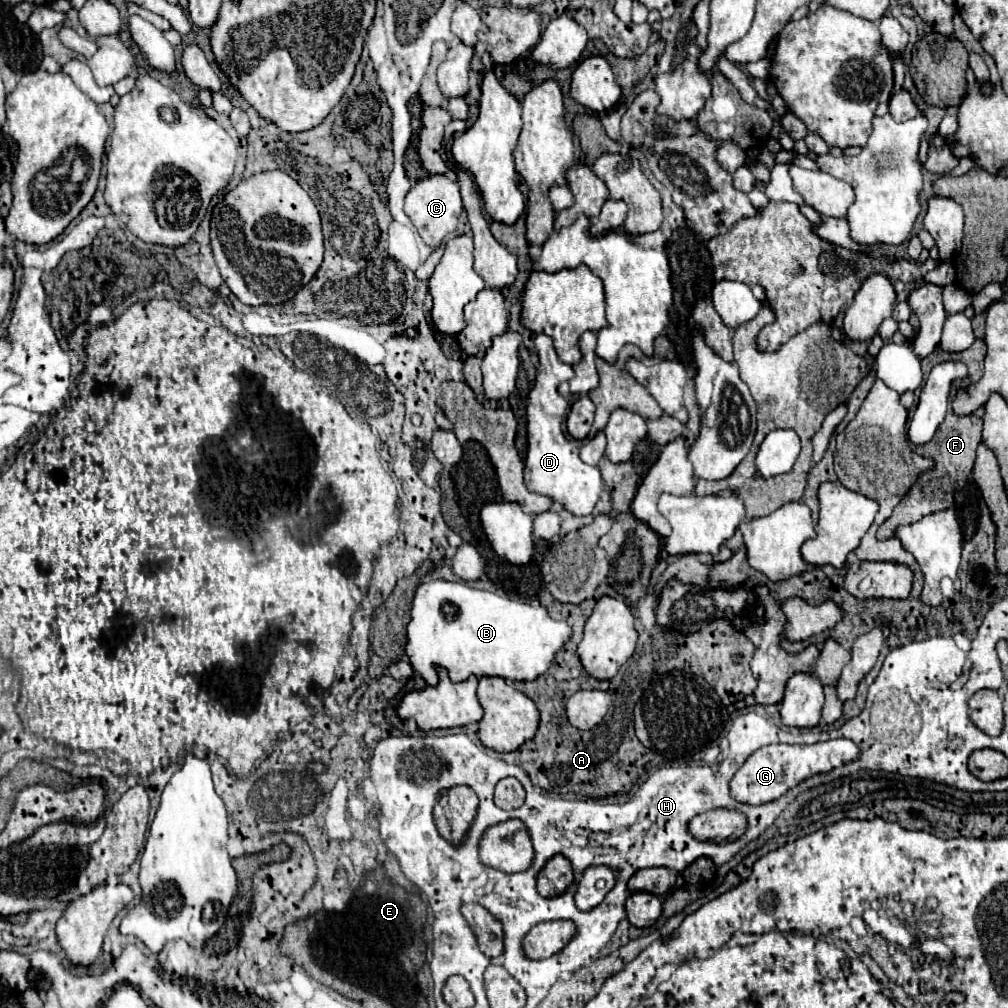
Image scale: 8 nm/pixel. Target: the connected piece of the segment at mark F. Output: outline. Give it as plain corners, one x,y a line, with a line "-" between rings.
954,411
948,413
944,423
938,427
936,435
932,437
934,447
930,451
926,451
926,457
934,461
934,469
926,471
924,475
918,477
918,481
912,485
908,495
896,505
894,513
878,527
878,531
876,531
878,539
890,539
894,535
896,527
914,523
914,521
922,519
924,515
930,515
934,511
941,511
953,505
955,494
958,489
964,487
968,475
972,473
976,447
982,441
980,433
982,433
982,419
978,419
976,415
956,415

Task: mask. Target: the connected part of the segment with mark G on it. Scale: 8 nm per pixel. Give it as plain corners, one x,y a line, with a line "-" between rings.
832,739
814,745
764,745
754,751
746,763
734,773
730,779
730,795
732,799
748,805
762,805
782,797
790,787
798,785
802,779
812,777
816,773
826,773
842,763
850,763
858,759
860,749
850,739

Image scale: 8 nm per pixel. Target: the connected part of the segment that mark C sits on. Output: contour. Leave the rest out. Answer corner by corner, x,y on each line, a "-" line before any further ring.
428,175
426,179
418,181
406,195
404,199
404,211
412,219
414,227
422,235
424,243
432,249
436,249
450,233
456,231
458,227
458,217
464,211
462,207
462,197
460,189
454,181
450,181
444,175

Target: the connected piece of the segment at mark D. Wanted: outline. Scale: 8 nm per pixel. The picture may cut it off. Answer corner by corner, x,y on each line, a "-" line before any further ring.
544,333
536,335
534,345
540,355
540,367
536,375
536,383
528,395
526,407
527,420
527,455
524,465
524,481
528,491
540,493
550,497
552,501
558,501
564,505
566,511
570,511
576,517
590,515
604,485
598,467
582,463
578,457
578,445
568,441
562,431
562,421
568,409
568,401
558,393
560,381
572,379
574,371
568,363
562,363
554,351
552,339

